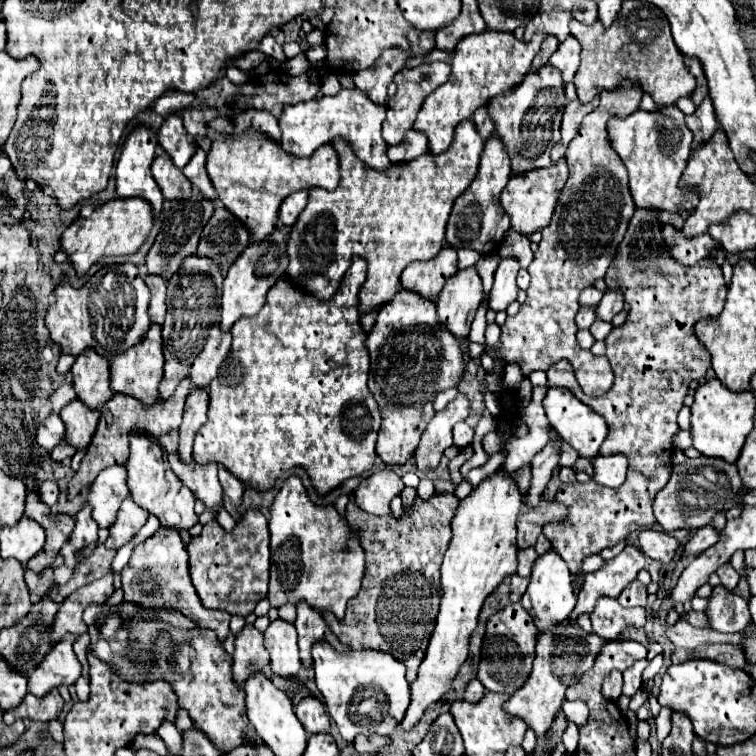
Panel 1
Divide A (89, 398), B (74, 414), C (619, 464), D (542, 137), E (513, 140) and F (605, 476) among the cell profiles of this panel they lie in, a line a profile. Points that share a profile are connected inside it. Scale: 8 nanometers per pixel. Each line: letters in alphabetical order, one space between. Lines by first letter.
A
B
C F
D E

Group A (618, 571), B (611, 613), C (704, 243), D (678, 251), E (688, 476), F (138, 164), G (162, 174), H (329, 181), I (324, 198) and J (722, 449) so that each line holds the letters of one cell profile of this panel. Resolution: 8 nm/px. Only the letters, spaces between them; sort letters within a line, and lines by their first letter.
A
B
C D
E
F
G
H
I
J

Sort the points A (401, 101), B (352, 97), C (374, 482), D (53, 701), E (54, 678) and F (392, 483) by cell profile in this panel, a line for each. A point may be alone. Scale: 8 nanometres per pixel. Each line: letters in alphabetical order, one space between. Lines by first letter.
A
B
C F
D
E

